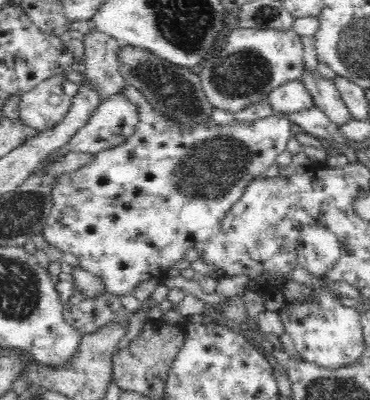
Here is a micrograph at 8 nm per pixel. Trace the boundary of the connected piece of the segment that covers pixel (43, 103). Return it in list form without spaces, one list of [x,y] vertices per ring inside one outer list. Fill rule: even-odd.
[[[63,74],[54,75],[22,94],[18,101],[22,123],[40,131],[58,127],[72,109],[73,97],[62,88],[65,80]]]

